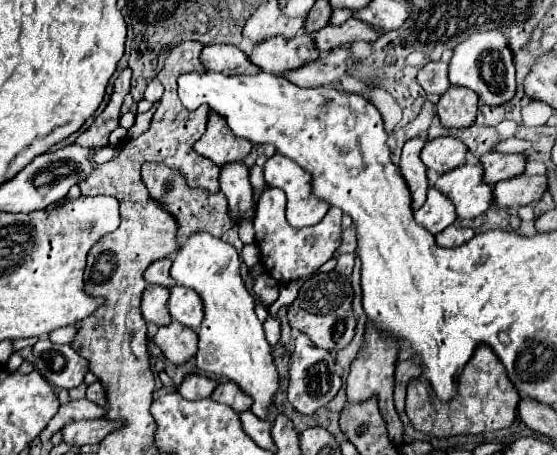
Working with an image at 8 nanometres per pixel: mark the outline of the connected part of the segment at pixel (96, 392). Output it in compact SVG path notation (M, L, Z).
M99 381L87 387L87 397L89 397L89 401L97 403L99 407L107 407L107 395L105 395L105 387L103 387Z

